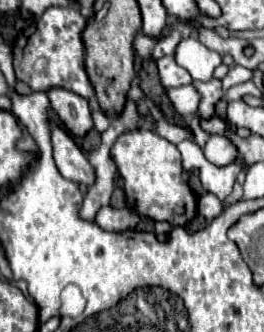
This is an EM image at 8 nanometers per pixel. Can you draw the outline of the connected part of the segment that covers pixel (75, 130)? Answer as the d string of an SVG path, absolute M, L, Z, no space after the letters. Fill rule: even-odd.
M49 89L47 97L67 133L71 133L73 137L85 137L93 129L87 99L65 89Z

